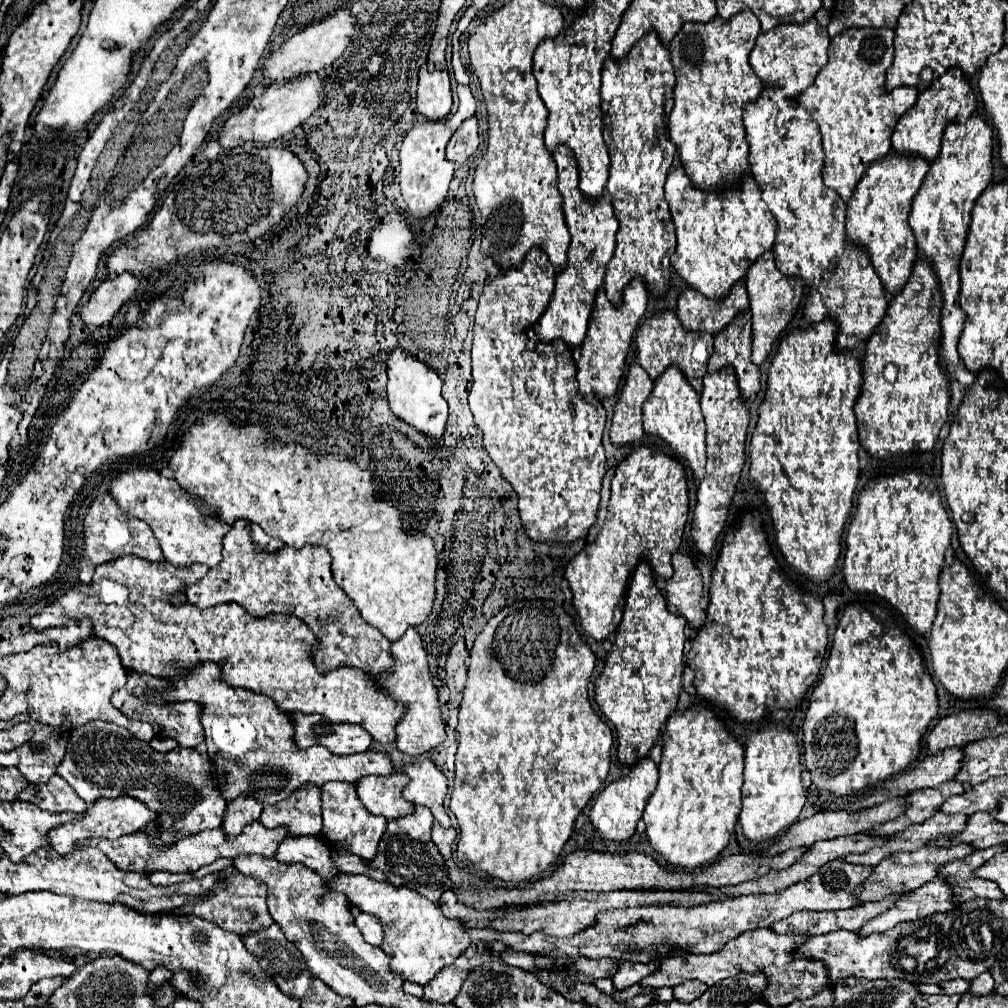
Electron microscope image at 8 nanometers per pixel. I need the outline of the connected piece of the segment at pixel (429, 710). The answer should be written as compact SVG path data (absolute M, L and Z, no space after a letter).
M408 628L408 632L400 640L392 642L390 652L394 658L394 666L388 672L382 672L380 676L370 676L370 680L388 696L392 696L398 704L406 704L406 714L396 724L396 742L394 742L396 748L414 758L426 756L444 740L446 732L444 732L444 720L438 704L438 692L430 680L426 650L422 646L422 638L418 630Z

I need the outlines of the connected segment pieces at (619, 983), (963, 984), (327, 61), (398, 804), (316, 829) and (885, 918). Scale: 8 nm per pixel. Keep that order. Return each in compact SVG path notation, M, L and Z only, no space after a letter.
M624 962L624 964L620 964L616 976L612 978L614 988L616 990L626 990L628 986L632 986L632 984L640 982L642 978L646 978L646 972L648 972L646 966L648 964L638 964L638 962Z
M952 980L944 984L932 984L932 986L920 986L920 992L924 994L964 994L970 990L970 982L966 980Z
M340 8L340 10L332 12L324 20L306 26L302 32L294 34L286 44L282 44L282 48L276 50L266 60L264 76L280 82L280 80L288 80L288 78L294 78L300 74L318 72L326 66L330 66L336 58L340 58L344 54L344 50L348 48L348 44L352 42L354 34L356 34L356 28L358 28L358 16L354 16L350 12L350 8Z
M392 774L392 776L366 776L358 780L356 792L364 808L372 814L380 814L384 818L400 818L412 814L414 804L402 798L402 788L408 784L408 776Z
M306 784L282 800L276 806L264 806L260 822L268 828L284 826L288 828L290 836L318 836L322 830L322 816L320 816L320 788L314 784Z
M936 876L934 880L930 880L930 884L924 884L922 888L904 894L888 912L884 912L878 918L864 924L860 928L860 934L866 936L872 932L884 932L888 928L894 928L896 924L920 920L924 916L948 912L952 908L954 908L952 888L948 888L948 884L944 884L942 876Z

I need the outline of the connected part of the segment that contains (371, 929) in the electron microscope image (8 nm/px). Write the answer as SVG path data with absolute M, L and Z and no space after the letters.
M360 914L354 922L356 922L356 926L360 928L360 932L362 932L362 936L364 936L364 940L366 940L368 944L372 944L372 946L380 946L380 944L382 944L382 938L384 938L384 934L382 934L382 924L380 924L374 916L370 916L370 914Z

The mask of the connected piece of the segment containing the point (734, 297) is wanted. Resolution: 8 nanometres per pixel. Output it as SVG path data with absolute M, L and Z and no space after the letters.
M744 280L732 286L730 294L724 300L708 300L700 292L688 288L678 298L678 318L686 330L718 334L722 332L734 316L748 310L750 300Z

